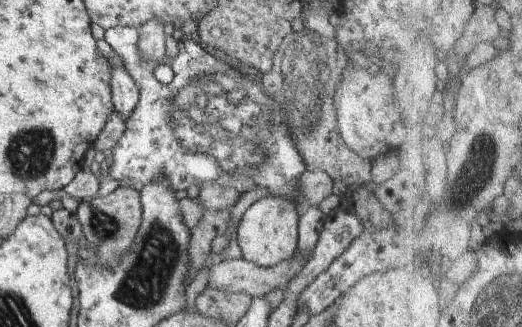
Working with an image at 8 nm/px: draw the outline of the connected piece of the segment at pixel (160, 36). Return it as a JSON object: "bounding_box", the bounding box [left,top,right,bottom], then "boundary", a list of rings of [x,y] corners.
{"bounding_box":[137,18,166,62],"boundary":[[[154,18],[144,23],[138,30],[137,49],[142,61],[163,62],[166,58],[164,45],[164,22]]]}

